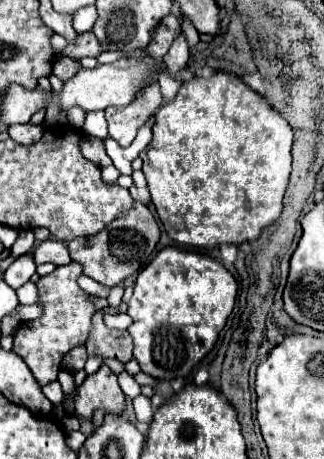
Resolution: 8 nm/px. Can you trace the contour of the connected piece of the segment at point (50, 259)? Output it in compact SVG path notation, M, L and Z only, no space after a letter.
M47 239L47 241L43 241L31 255L33 255L33 261L35 261L37 265L41 265L41 263L69 265L69 263L71 263L67 245L65 245L63 241L57 241L57 239Z

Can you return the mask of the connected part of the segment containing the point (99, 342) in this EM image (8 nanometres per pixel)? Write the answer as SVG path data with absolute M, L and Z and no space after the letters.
M93 317L91 319L91 335L85 343L89 355L99 355L99 357L115 357L123 363L133 359L133 341L127 331L117 331L109 329L103 323L103 317Z

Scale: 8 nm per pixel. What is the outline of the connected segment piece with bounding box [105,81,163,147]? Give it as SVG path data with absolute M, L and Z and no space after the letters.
M149 83L143 91L139 91L139 97L135 97L125 107L107 107L105 117L109 123L109 137L115 139L121 147L127 147L137 135L137 129L153 115L163 101L163 95L159 91L159 83Z

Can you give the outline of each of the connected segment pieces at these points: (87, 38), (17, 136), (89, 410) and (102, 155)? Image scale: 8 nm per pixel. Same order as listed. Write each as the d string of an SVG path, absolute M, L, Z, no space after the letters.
M89 31L89 33L77 35L75 43L67 45L65 51L63 51L63 55L71 55L75 59L83 59L83 57L97 57L101 51L103 51L103 47L99 45L97 37Z
M23 123L23 125L11 125L9 127L9 137L21 145L31 145L37 143L43 135L43 123L33 125L33 123Z
M101 365L97 373L87 375L81 387L77 387L75 411L77 415L91 419L95 409L107 411L107 403L109 405L121 403L121 387L117 375L107 365Z
M85 137L85 141L83 141L83 155L85 155L87 159L91 159L93 163L97 163L99 167L111 165L111 159L109 159L109 155L105 153L105 145L103 145L101 139Z

